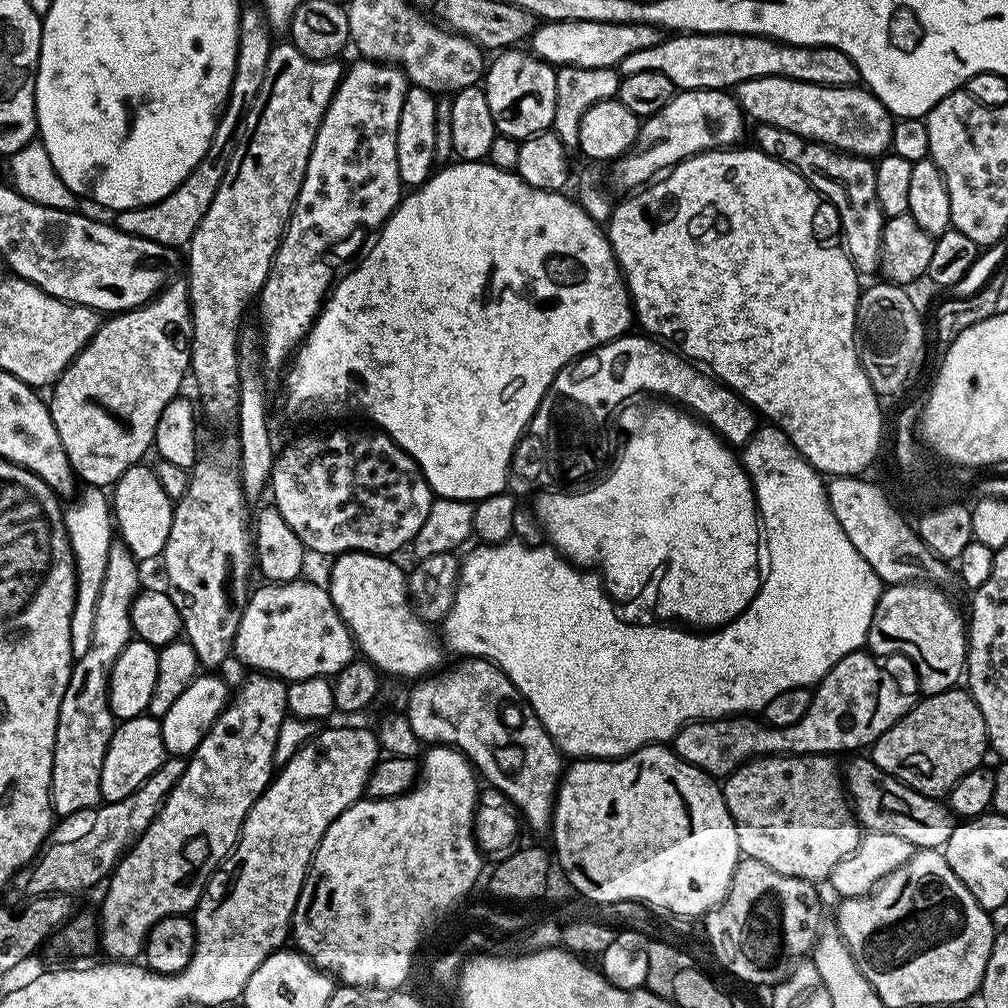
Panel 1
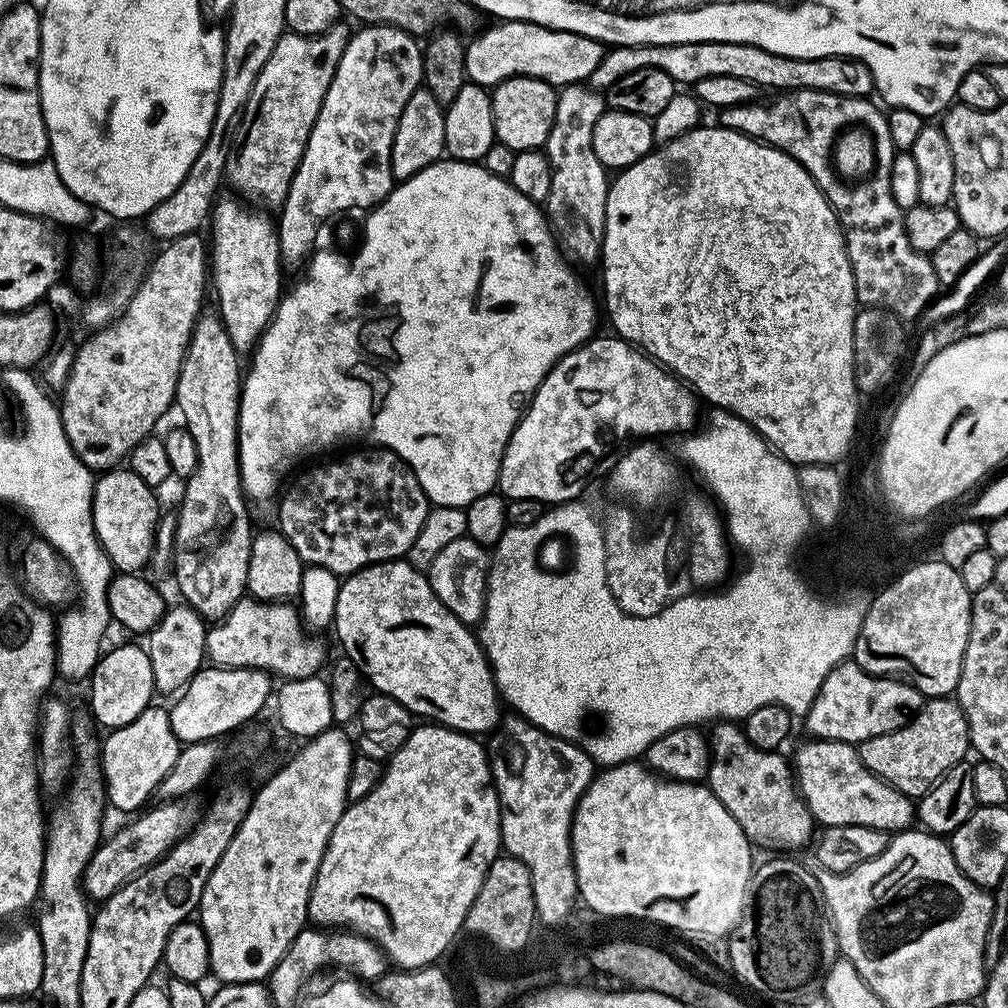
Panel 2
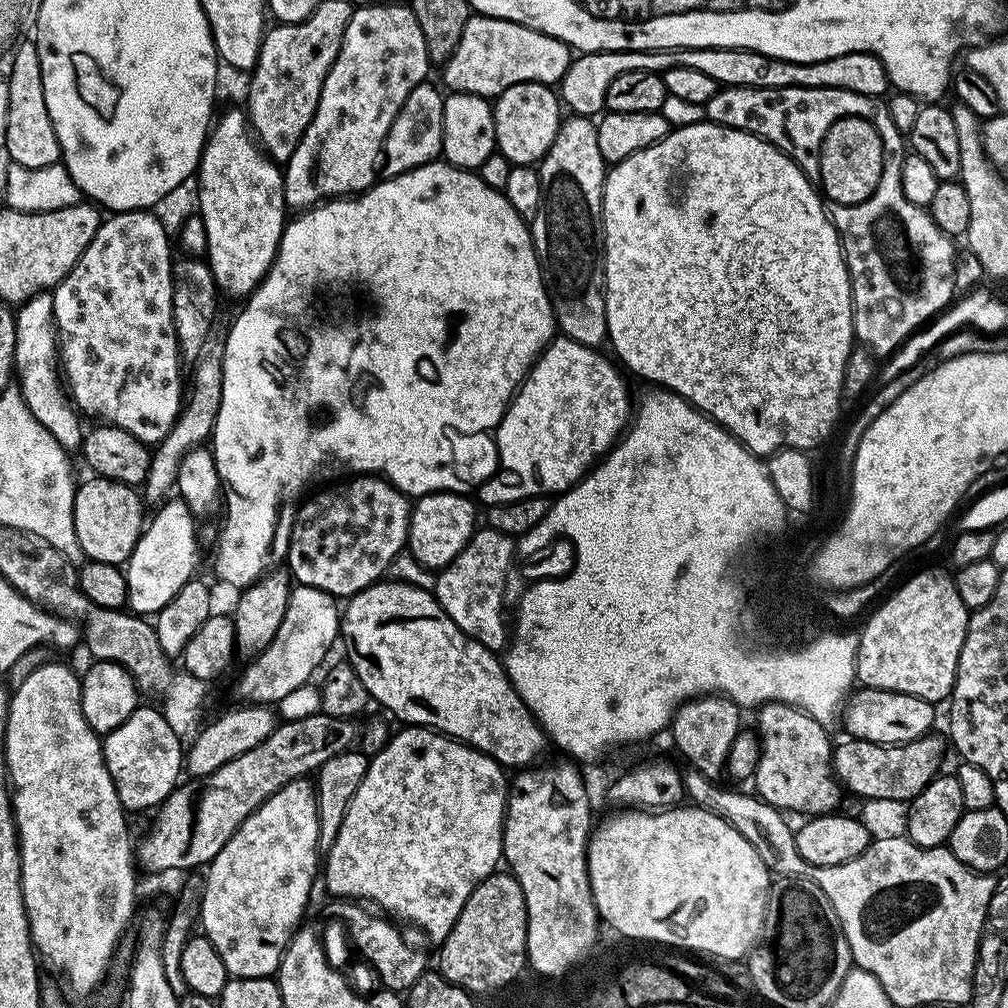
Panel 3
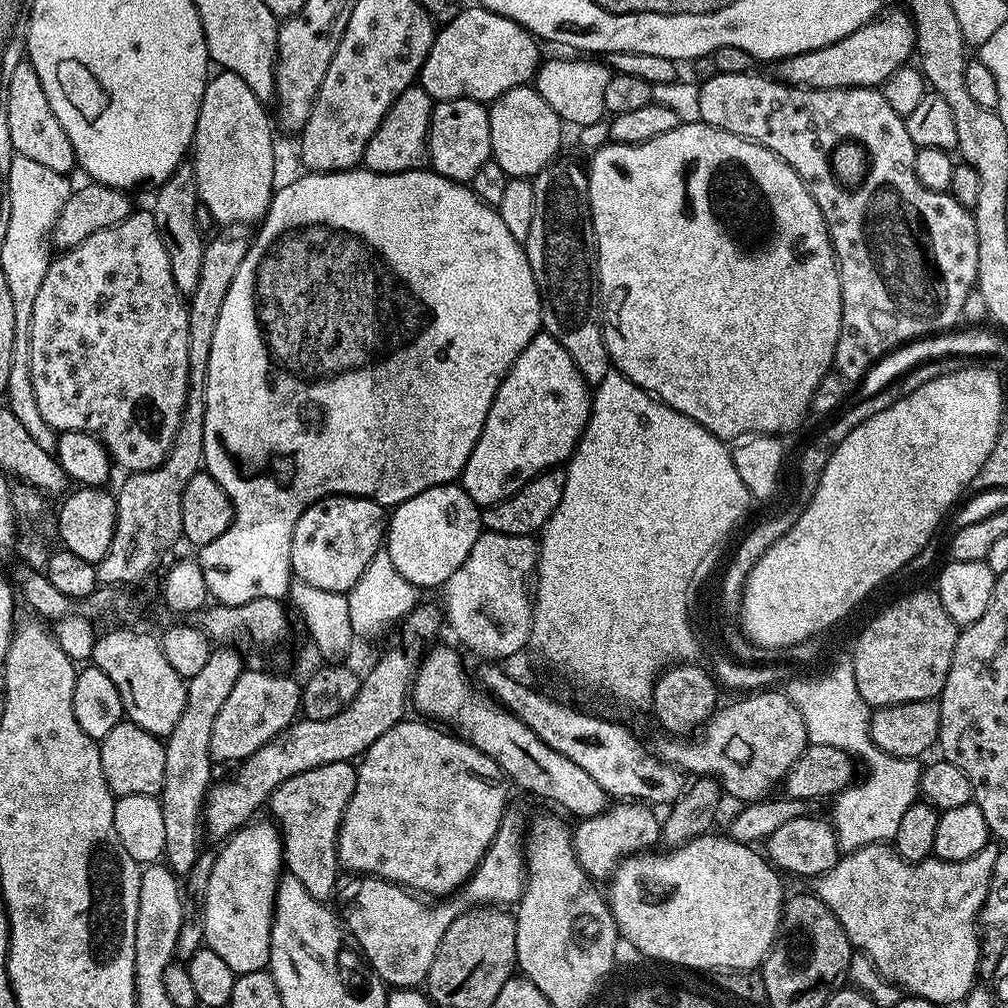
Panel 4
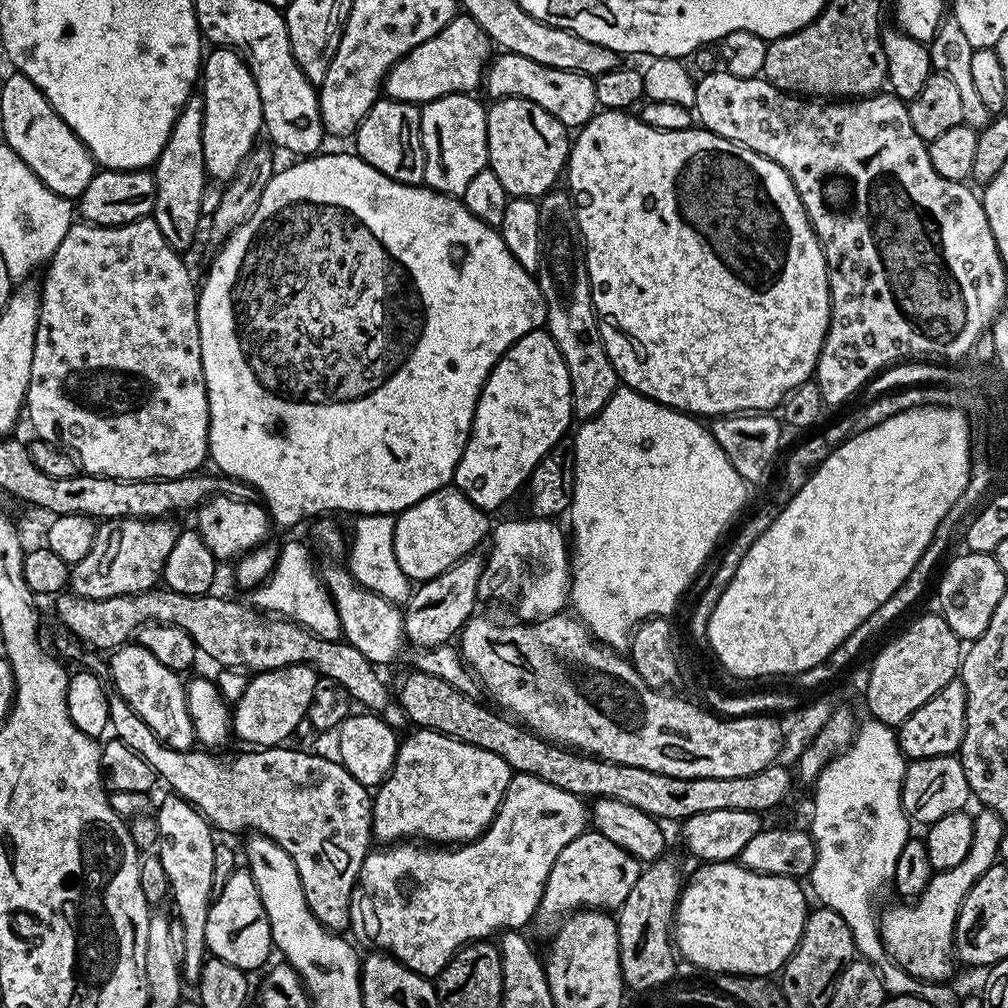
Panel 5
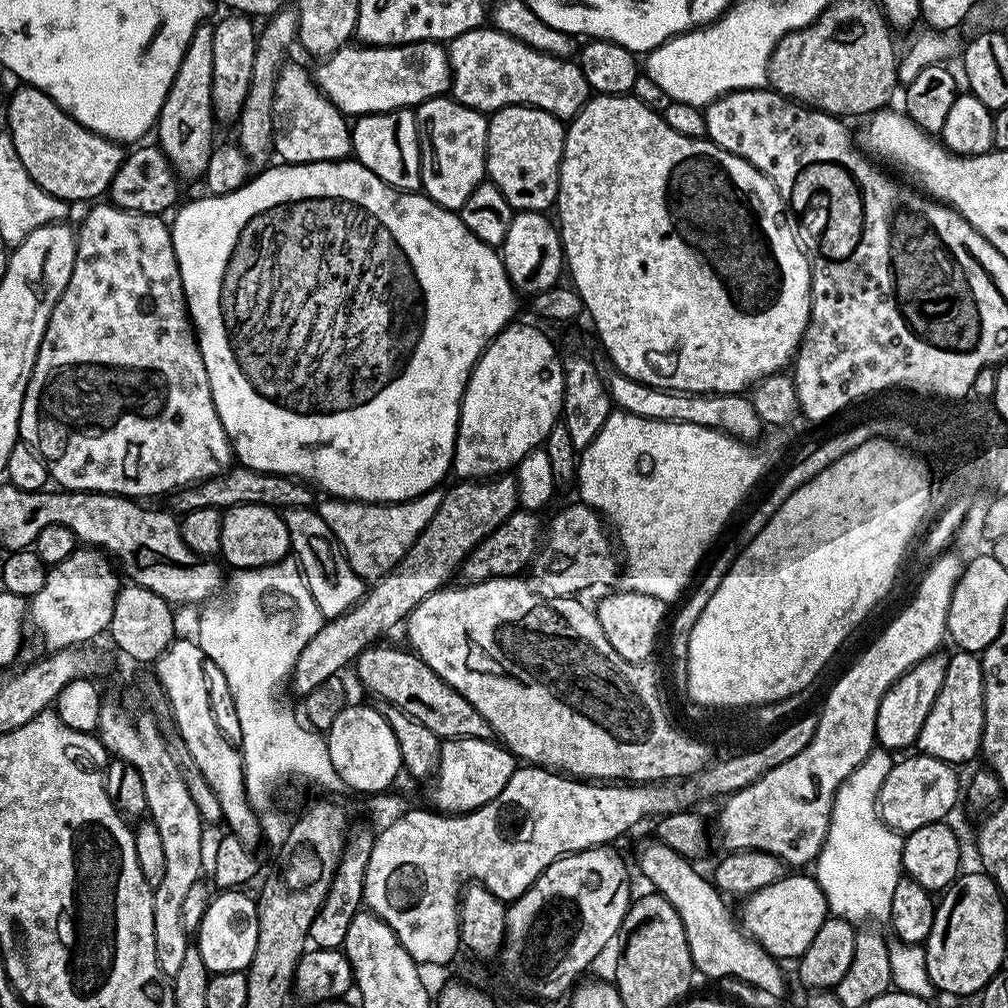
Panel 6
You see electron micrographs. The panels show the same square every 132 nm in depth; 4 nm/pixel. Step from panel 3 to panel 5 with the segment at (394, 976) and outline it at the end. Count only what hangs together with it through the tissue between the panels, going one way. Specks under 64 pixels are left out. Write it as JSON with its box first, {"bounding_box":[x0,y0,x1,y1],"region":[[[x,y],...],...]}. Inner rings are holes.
{"bounding_box":[348,775,590,978],"region":[[[513,775],[512,781],[504,795],[504,800],[498,806],[496,816],[490,822],[490,826],[476,840],[469,840],[459,846],[429,846],[424,842],[396,842],[391,846],[380,846],[380,849],[369,851],[368,857],[362,862],[360,873],[356,879],[354,890],[350,894],[350,922],[348,928],[351,935],[357,941],[369,944],[369,949],[379,950],[405,964],[410,971],[417,972],[425,978],[435,978],[440,971],[452,960],[452,955],[465,944],[483,940],[493,934],[499,934],[505,930],[524,930],[528,923],[533,923],[536,911],[540,908],[540,899],[544,893],[544,883],[548,881],[550,870],[570,842],[578,838],[590,824],[590,808],[581,797],[570,794],[566,790],[558,790],[558,786],[550,786],[550,782],[542,782],[542,778],[533,776]]]}

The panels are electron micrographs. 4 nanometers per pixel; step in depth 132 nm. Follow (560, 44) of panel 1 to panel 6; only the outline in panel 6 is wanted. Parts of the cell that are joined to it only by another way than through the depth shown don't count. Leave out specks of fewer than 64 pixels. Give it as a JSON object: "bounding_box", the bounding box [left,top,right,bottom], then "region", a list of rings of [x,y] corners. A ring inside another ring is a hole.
{"bounding_box":[314,40,452,117],"region":[[[435,40],[387,46],[345,46],[332,56],[321,59],[314,68],[314,79],[328,101],[345,117],[369,116],[375,112],[393,112],[399,108],[415,109],[424,100],[433,100],[449,91],[452,72],[448,68],[448,49]]]}

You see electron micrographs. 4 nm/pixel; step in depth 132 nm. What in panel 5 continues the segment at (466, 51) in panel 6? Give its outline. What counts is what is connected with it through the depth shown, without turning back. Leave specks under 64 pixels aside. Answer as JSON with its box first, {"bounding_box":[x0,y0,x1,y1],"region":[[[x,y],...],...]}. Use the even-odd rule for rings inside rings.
{"bounding_box":[482,51,598,130],"region":[[[501,51],[500,56],[493,55],[490,60],[490,67],[482,81],[483,91],[488,91],[492,95],[493,101],[503,100],[505,96],[517,96],[526,98],[542,110],[549,112],[558,122],[562,122],[569,130],[579,129],[587,120],[591,120],[598,111],[596,102],[596,81],[593,77],[581,72],[571,72],[570,70],[558,70],[554,66],[542,66],[542,62],[530,62],[530,58],[522,58],[522,54]]]}

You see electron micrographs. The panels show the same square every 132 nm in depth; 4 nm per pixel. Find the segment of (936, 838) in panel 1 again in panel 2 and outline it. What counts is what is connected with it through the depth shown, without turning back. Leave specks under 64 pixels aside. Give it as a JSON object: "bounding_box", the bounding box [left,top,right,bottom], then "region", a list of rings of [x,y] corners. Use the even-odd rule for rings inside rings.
{"bounding_box":[794,738,913,834],"region":[[[815,738],[807,742],[809,744],[804,744],[797,750],[796,760],[794,756],[794,775],[800,797],[806,802],[817,825],[824,828],[870,826],[889,834],[913,827],[913,801],[870,770],[866,770],[857,745]]]}

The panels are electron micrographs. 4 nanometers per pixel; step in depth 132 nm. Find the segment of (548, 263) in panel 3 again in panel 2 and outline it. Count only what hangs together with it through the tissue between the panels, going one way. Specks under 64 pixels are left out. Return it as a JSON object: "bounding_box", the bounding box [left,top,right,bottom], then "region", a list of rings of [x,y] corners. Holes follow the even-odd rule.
{"bounding_box":[542,83,610,265],"region":[[[587,83],[565,84],[557,91],[554,122],[546,151],[550,162],[550,194],[542,208],[548,217],[557,244],[573,265],[592,264],[604,251],[606,198],[610,183],[609,169],[594,154],[594,122],[606,111],[606,100]]]}

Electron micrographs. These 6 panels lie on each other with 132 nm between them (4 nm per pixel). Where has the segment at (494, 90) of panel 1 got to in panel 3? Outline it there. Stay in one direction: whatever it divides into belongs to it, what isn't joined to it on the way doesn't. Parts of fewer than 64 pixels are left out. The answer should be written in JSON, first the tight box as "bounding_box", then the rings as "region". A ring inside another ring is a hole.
{"bounding_box":[492,84,562,166],"region":[[[515,84],[507,88],[501,96],[495,97],[492,113],[499,155],[505,156],[509,164],[513,166],[532,166],[544,159],[544,155],[550,150],[558,134],[562,119],[562,101],[549,85]]]}

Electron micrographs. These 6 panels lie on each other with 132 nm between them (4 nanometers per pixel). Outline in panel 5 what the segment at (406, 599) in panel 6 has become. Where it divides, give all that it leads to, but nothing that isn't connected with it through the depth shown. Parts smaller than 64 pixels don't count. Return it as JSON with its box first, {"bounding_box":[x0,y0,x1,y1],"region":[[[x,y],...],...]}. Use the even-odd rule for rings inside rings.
{"bounding_box":[230,664,318,748],"region":[[[291,664],[278,670],[257,672],[252,681],[240,692],[236,708],[231,709],[230,717],[235,739],[245,740],[245,745],[261,748],[275,748],[283,745],[284,740],[296,727],[305,723],[310,698],[314,698],[314,686],[318,673],[310,664]]]}

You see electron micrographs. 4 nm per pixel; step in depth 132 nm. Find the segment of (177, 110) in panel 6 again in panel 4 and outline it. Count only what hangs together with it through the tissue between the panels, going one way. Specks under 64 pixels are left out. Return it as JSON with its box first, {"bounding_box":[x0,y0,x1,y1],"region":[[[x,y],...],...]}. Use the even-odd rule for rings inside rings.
{"bounding_box":[150,162,206,298],"region":[[[188,162],[179,164],[174,174],[165,178],[155,192],[156,201],[150,205],[150,211],[158,226],[162,246],[166,246],[166,254],[170,254],[170,274],[174,274],[174,286],[178,286],[181,296],[187,298],[192,295],[194,286],[198,286],[198,274],[202,271],[202,254],[206,243],[195,220],[198,203],[195,168]]]}

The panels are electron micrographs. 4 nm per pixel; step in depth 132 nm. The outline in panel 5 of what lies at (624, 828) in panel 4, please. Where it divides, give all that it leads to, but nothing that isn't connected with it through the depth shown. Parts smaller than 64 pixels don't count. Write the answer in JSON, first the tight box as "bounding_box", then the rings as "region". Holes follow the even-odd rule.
{"bounding_box":[535,830,642,924],"region":[[[586,830],[570,846],[558,854],[554,866],[544,883],[544,893],[535,919],[548,924],[573,910],[618,910],[634,887],[642,871],[641,861],[636,860],[622,846],[614,846],[595,830]]]}

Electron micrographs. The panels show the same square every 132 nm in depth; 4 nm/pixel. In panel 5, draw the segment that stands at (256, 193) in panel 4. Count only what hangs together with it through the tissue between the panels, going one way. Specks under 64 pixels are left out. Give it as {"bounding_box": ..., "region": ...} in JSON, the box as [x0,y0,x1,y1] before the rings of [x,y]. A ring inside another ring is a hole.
{"bounding_box":[202,46,264,182],"region":[[[216,46],[211,51],[202,60],[202,158],[213,181],[227,182],[234,178],[238,166],[242,166],[242,158],[257,147],[259,140],[256,139],[262,136],[264,115],[258,86],[244,59],[233,48]]]}

